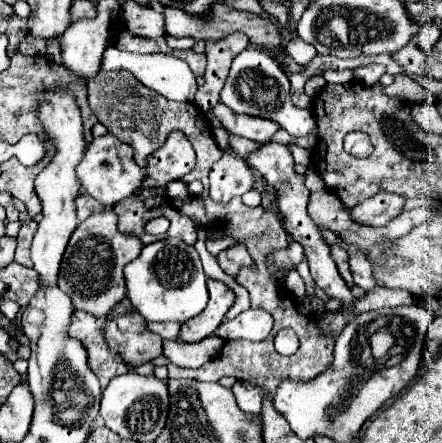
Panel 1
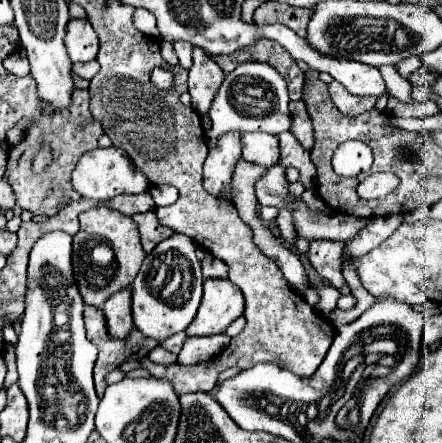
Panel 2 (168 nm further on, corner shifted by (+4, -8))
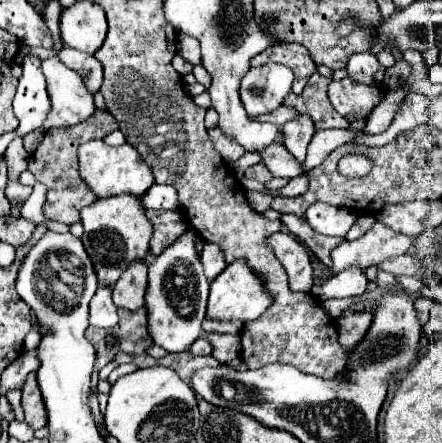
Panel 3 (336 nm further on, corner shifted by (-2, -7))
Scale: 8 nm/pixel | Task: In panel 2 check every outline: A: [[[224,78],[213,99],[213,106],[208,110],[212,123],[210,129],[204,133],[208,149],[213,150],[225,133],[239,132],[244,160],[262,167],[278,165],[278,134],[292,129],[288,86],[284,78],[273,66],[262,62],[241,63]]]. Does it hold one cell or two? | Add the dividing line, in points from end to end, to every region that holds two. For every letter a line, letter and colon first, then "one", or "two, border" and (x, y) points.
A: two, border (240, 133), (243, 131), (262, 131), (277, 135)

